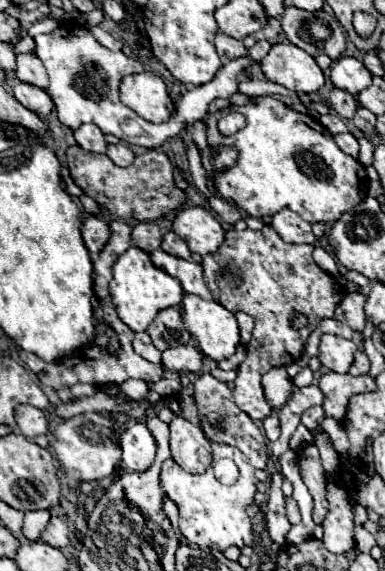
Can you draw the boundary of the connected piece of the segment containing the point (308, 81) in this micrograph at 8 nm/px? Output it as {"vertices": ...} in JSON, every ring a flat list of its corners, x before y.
{"vertices":[[274,44,260,66,270,82,294,92,312,94,324,86,324,74,314,58,294,44]]}

